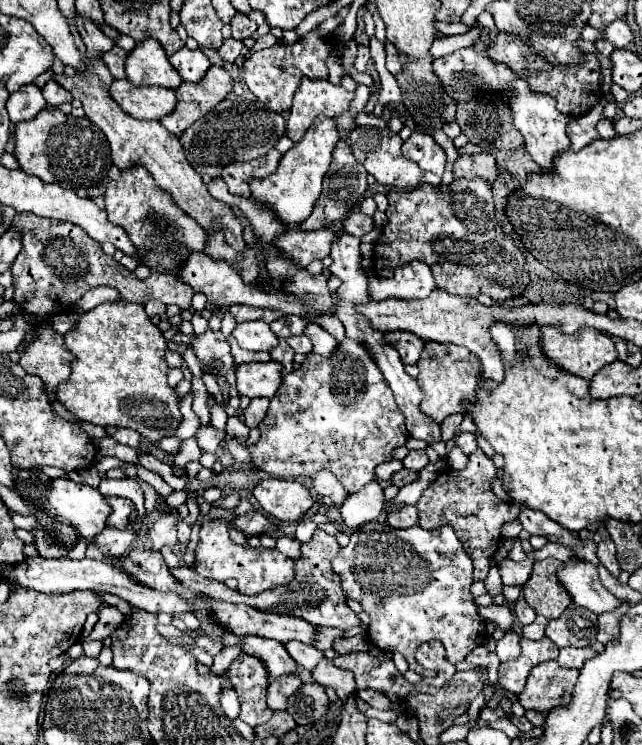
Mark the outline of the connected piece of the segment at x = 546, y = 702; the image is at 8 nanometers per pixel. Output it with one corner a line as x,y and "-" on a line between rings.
558,661
540,663
530,671
528,683
520,693
518,701
524,709
548,713
554,707
560,707
570,701
576,679
578,671
562,669

